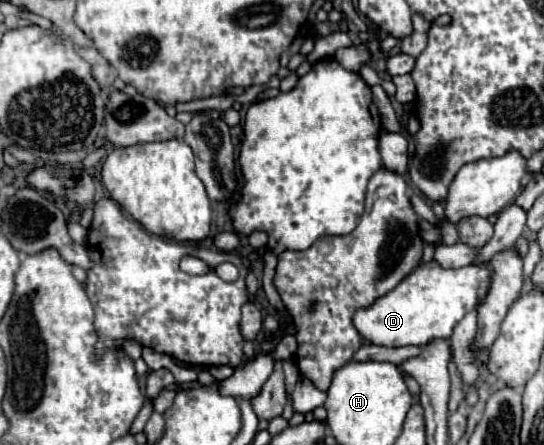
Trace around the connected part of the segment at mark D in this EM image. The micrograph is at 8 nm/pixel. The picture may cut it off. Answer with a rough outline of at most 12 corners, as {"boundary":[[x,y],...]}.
{"boundary":[[424,263],[354,313],[382,347],[448,339],[488,291],[488,265]]}

